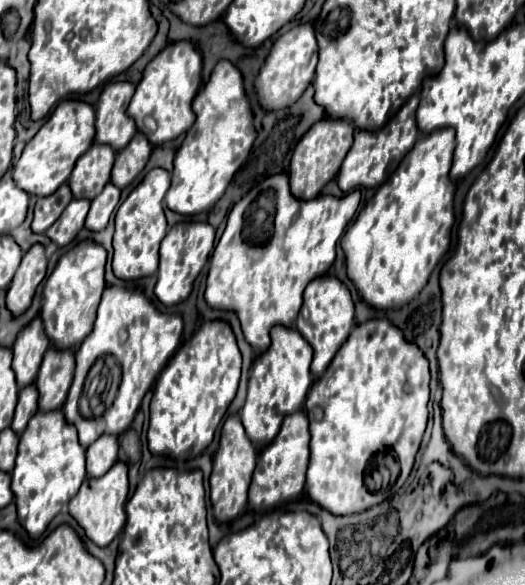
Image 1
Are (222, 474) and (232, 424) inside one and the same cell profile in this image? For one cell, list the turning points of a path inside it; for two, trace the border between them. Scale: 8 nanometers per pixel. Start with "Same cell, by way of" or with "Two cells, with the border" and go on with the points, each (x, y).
Same cell, by way of (235, 462)

